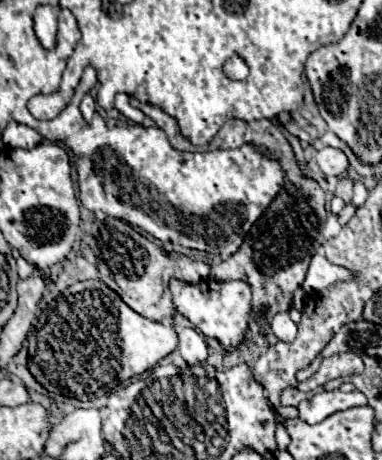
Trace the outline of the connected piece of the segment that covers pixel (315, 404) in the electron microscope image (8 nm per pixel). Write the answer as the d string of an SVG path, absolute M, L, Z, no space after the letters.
M356 389L350 393L322 391L322 393L316 393L312 399L302 401L298 405L298 411L300 411L302 421L316 425L332 413L338 413L338 411L344 411L350 407L360 407L360 405L366 405L366 397L364 397L364 393L360 393Z

